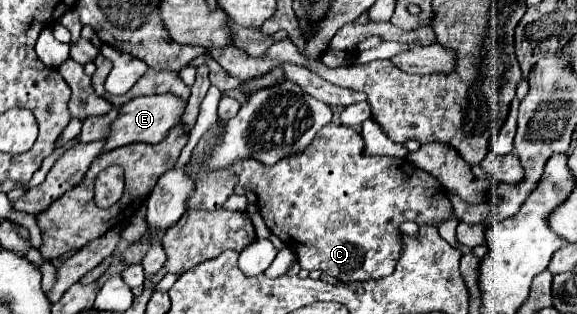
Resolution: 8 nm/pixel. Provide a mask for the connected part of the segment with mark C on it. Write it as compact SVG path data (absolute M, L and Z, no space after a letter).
M333 123L317 135L313 149L285 157L271 167L261 165L259 161L241 161L241 165L233 165L233 169L221 169L221 173L197 177L197 189L189 199L189 209L221 209L233 195L235 187L251 189L257 195L257 207L265 225L285 241L287 247L295 247L301 269L319 269L339 281L381 279L393 273L401 257L401 223L413 221L417 225L439 227L453 217L453 205L443 185L431 173L413 167L407 159L367 155L363 139L353 127L337 127Z

